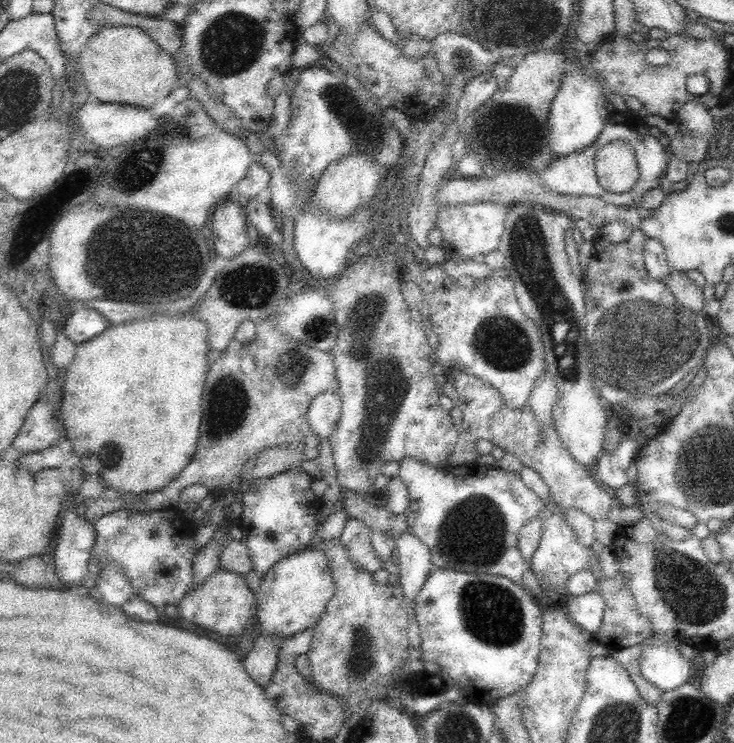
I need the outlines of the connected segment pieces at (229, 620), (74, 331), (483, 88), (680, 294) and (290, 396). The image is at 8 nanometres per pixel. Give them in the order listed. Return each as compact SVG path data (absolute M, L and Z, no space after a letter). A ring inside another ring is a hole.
M219 568L206 582L194 586L178 603L178 617L200 628L214 630L224 636L242 634L250 620L250 608L255 604L255 594L250 591L242 574L234 574Z
M77 305L76 312L72 312L68 318L60 320L63 333L79 345L81 342L89 341L110 326L110 322L97 310L90 310L85 305Z
M484 71L472 76L465 84L464 92L460 97L456 112L458 116L458 128L465 122L465 118L481 104L484 104L497 90L498 79L492 74L492 71Z
M672 270L664 283L668 286L671 297L682 306L690 308L692 312L702 310L706 301L703 297L703 288L696 286L695 282L686 276L686 273Z
M274 310L270 316L266 316L266 318L258 320L258 323L256 323L256 336L254 336L254 340L252 340L250 343L242 344L233 338L230 341L230 344L228 344L228 346L222 350L219 357L214 362L210 363L208 369L208 380L206 380L206 386L204 386L204 398L202 398L202 428L200 428L199 432L200 438L198 438L198 446L195 450L194 456L190 459L190 462L187 462L184 470L182 470L182 472L180 472L180 474L178 474L173 481L170 481L169 484L163 489L154 490L154 492L146 493L144 495L126 496L124 499L132 497L135 502L144 503L144 508L152 511L160 511L168 507L176 508L176 504L178 504L177 500L182 490L194 484L201 484L210 492L212 492L212 490L223 490L229 493L230 486L232 482L234 482L234 479L236 477L240 477L241 467L244 466L244 464L246 464L246 462L252 458L252 456L259 456L262 452L267 452L268 450L272 451L278 446L300 445L302 442L304 442L306 432L310 431L306 418L307 410L309 409L312 400L314 400L318 394L322 394L322 392L326 392L335 387L336 365L333 365L332 357L330 358L330 354L326 354L326 351L312 349L306 344L299 343L293 338L284 336L276 328L276 313L277 311Z

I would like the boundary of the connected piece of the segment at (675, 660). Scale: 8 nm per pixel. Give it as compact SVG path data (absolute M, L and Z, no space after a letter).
M669 636L666 640L651 640L639 659L642 677L667 692L690 681L689 662L678 651L680 641Z

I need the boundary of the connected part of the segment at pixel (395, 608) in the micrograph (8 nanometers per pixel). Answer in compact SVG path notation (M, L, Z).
M339 538L328 540L328 542L316 542L328 559L328 564L334 571L335 593L326 605L324 614L319 622L313 627L314 637L311 648L307 653L310 659L312 674L309 678L314 687L321 692L328 692L338 698L345 699L352 693L361 694L363 708L370 708L374 700L382 700L380 697L368 701L368 695L377 685L384 689L390 681L394 672L409 662L410 644L407 642L407 628L409 621L404 609L406 602L403 596L403 588L395 584L380 585L372 579L372 574L364 572L350 560L347 550Z

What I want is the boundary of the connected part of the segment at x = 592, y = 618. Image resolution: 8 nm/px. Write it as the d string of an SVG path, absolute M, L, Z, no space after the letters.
M590 591L584 594L567 597L564 601L568 607L567 617L582 630L590 633L591 640L598 633L603 622L605 600L600 591Z

